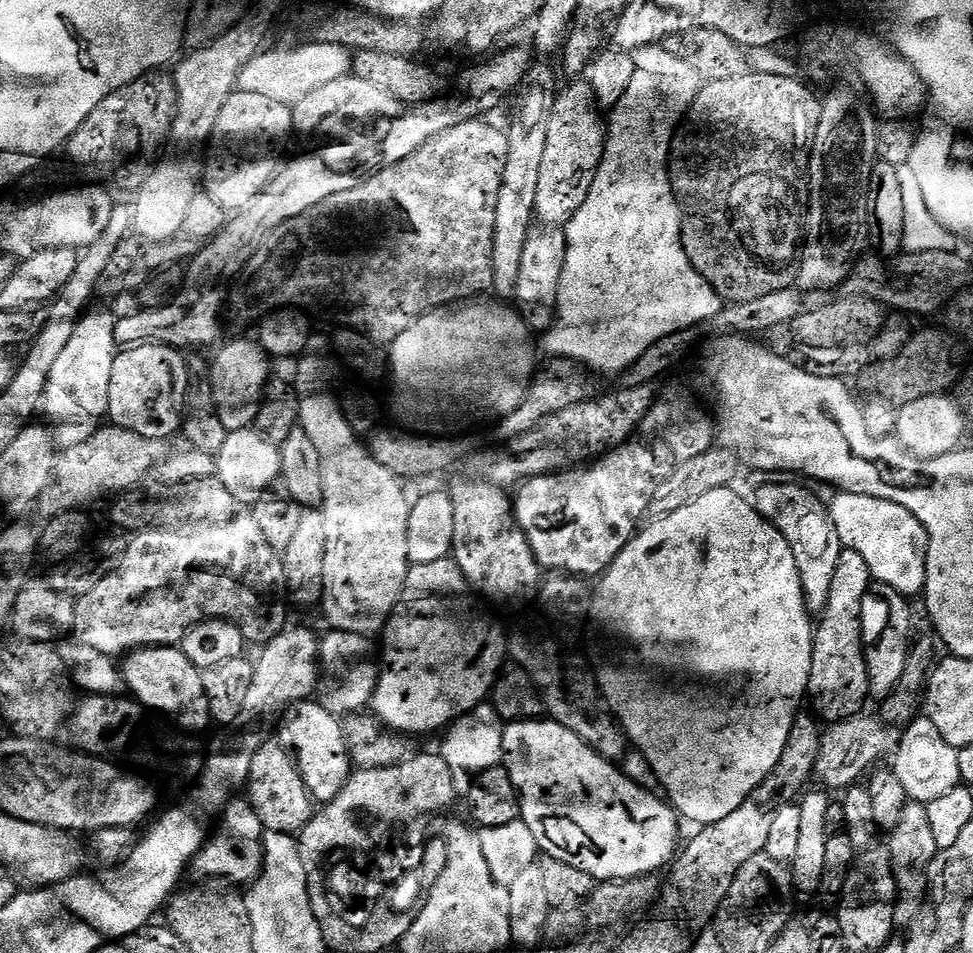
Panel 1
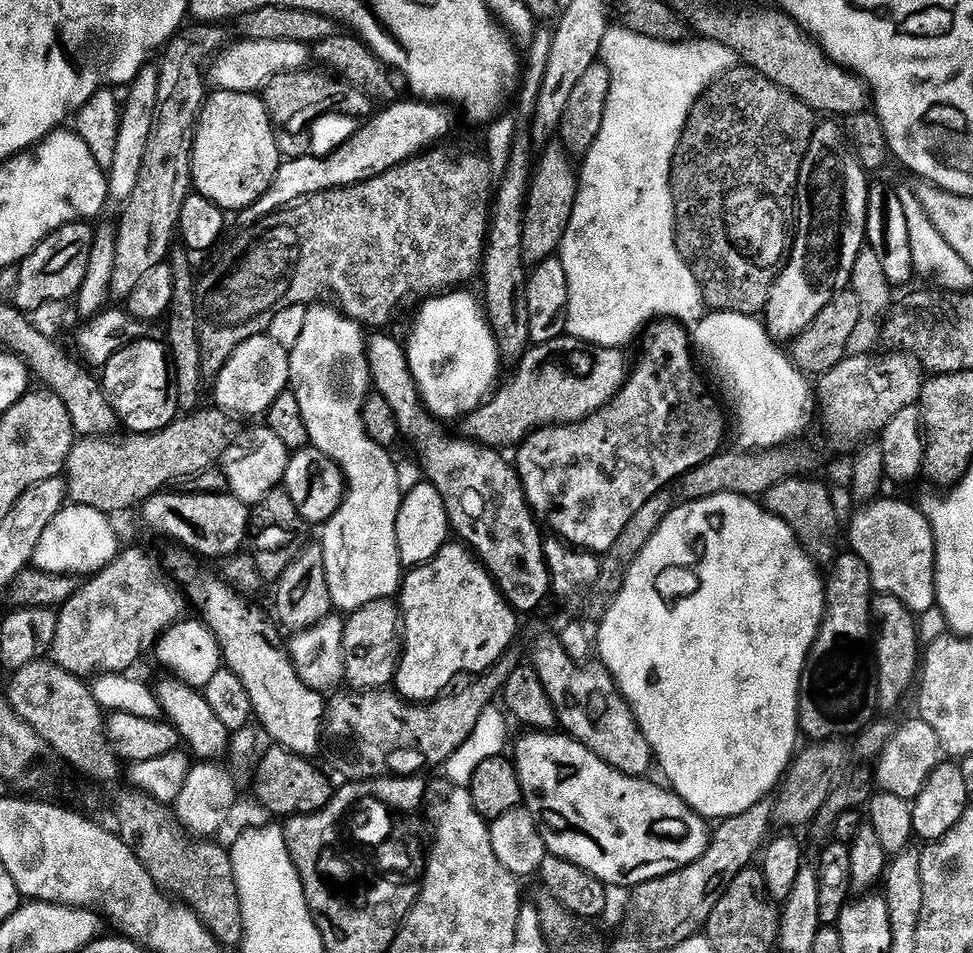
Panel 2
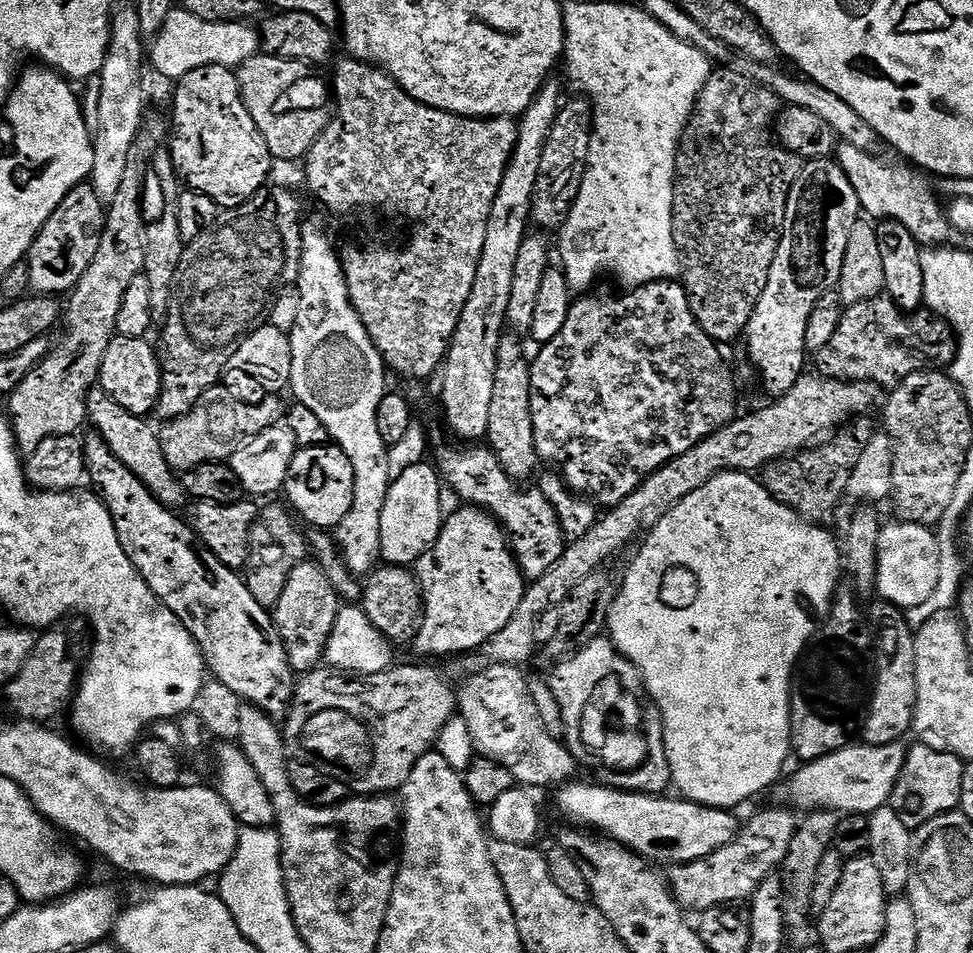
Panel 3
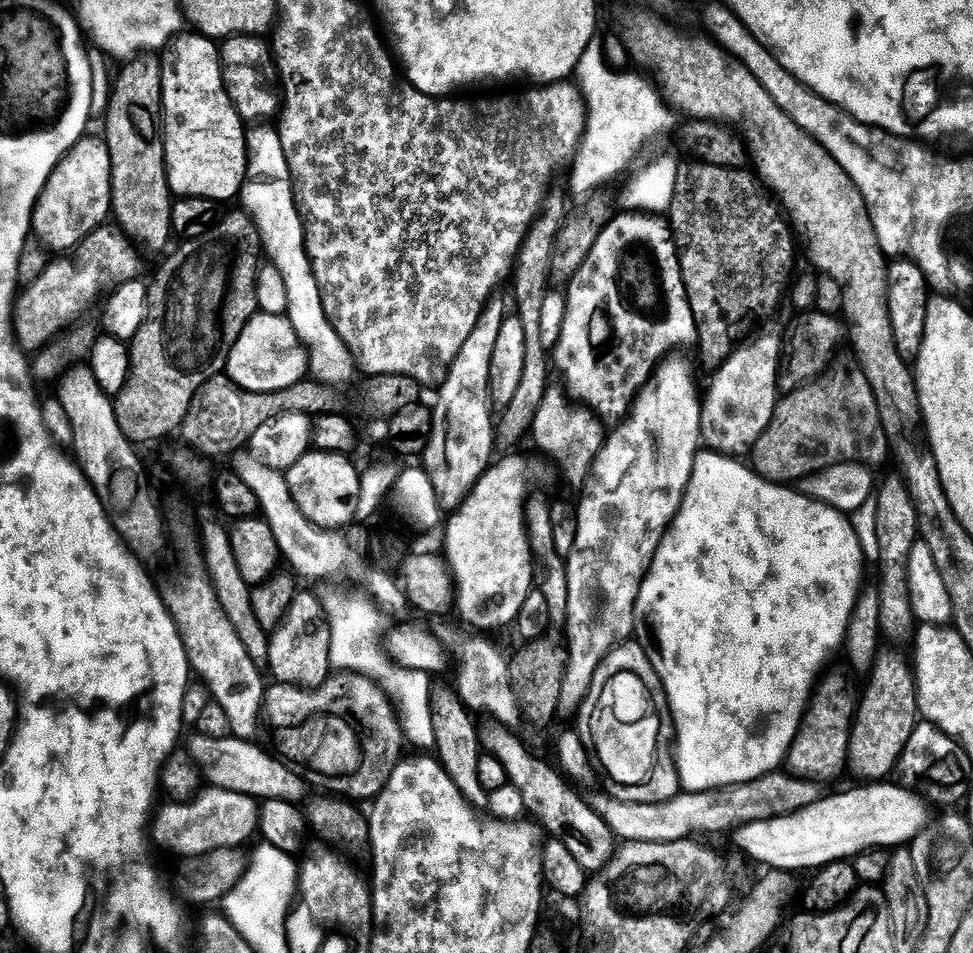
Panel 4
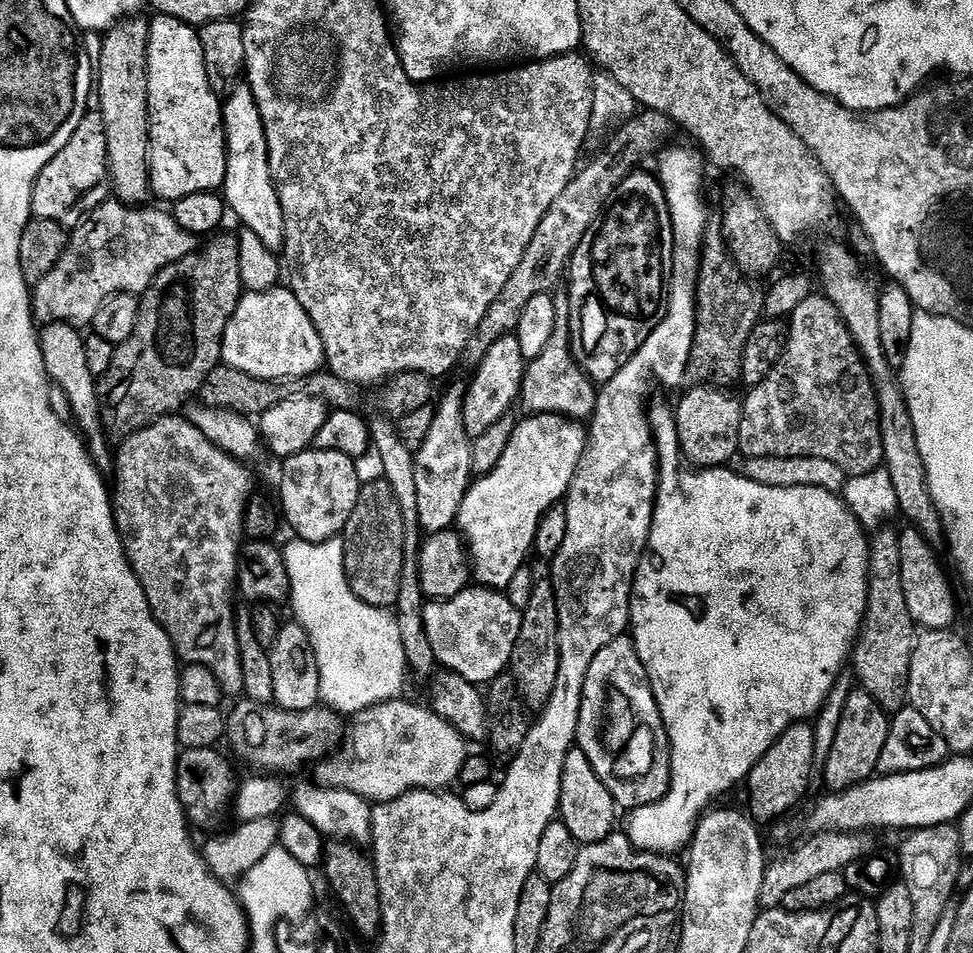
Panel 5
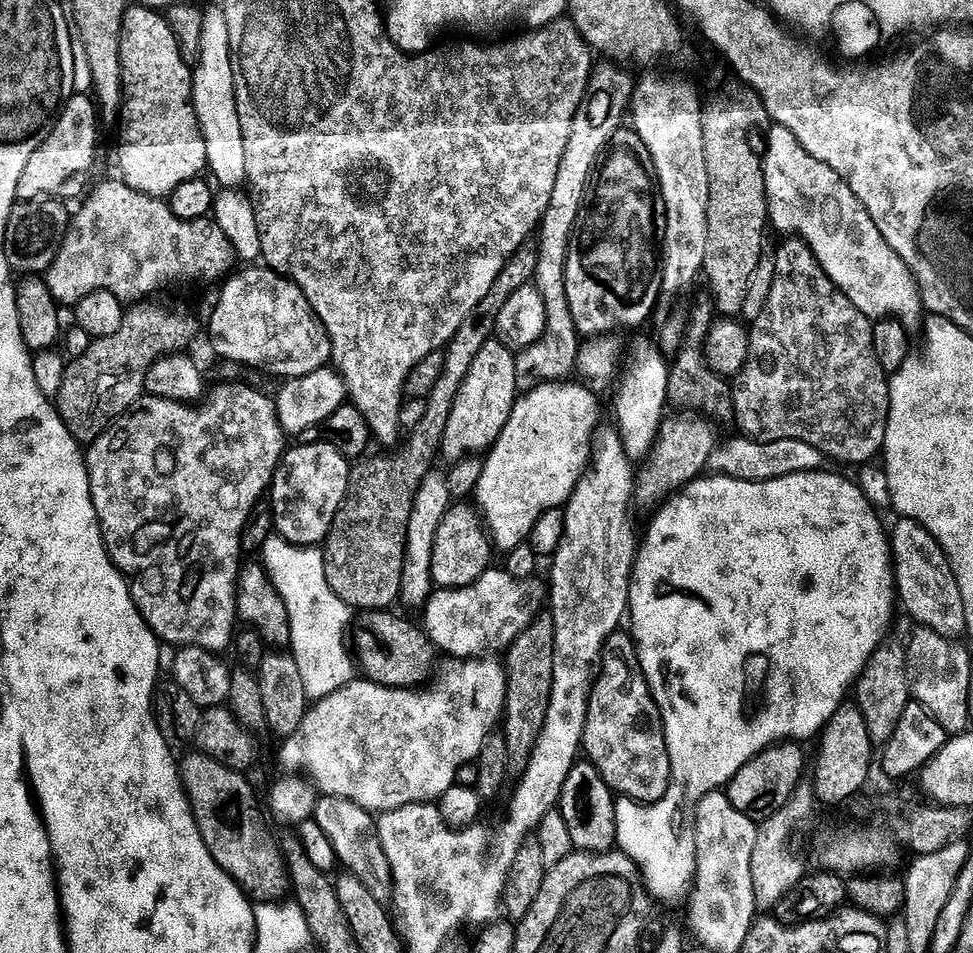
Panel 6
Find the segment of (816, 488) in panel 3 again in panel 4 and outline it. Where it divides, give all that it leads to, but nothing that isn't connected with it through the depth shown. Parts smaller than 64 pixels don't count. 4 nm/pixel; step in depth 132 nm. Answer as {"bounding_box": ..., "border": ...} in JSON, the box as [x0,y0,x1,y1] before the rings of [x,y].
{"bounding_box":[750,370,890,486],"border":[[[859,370],[834,372],[821,375],[815,384],[787,393],[777,403],[770,426],[762,434],[762,438],[758,438],[750,453],[751,467],[763,480],[768,480],[771,484],[792,486],[835,464],[859,462],[877,466],[887,456],[889,458],[890,443],[878,410],[878,398],[874,398],[874,390],[870,390],[866,374]]]}

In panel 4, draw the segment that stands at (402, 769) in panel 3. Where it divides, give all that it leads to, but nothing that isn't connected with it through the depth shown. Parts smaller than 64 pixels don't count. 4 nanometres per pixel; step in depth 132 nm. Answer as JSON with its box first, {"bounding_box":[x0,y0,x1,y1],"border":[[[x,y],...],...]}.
{"bounding_box":[264,671,406,801],"border":[[[335,671],[317,688],[300,688],[292,684],[273,683],[267,687],[264,695],[264,714],[271,724],[287,730],[301,725],[309,718],[321,715],[329,710],[334,716],[354,719],[356,733],[363,746],[362,770],[350,774],[348,780],[339,781],[341,793],[347,794],[353,801],[375,801],[380,791],[390,782],[396,765],[402,759],[400,751],[406,748],[404,725],[398,715],[398,708],[377,681],[354,671]]]}

